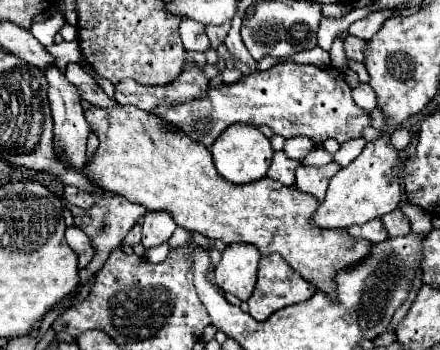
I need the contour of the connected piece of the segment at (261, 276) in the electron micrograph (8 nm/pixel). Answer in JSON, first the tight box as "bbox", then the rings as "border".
{"bbox":[248,253,314,321],"border":[[[272,253],[258,263],[258,283],[248,299],[248,313],[256,321],[266,321],[274,311],[308,301],[314,293],[314,285],[304,281],[292,267],[286,267],[278,253]]]}

